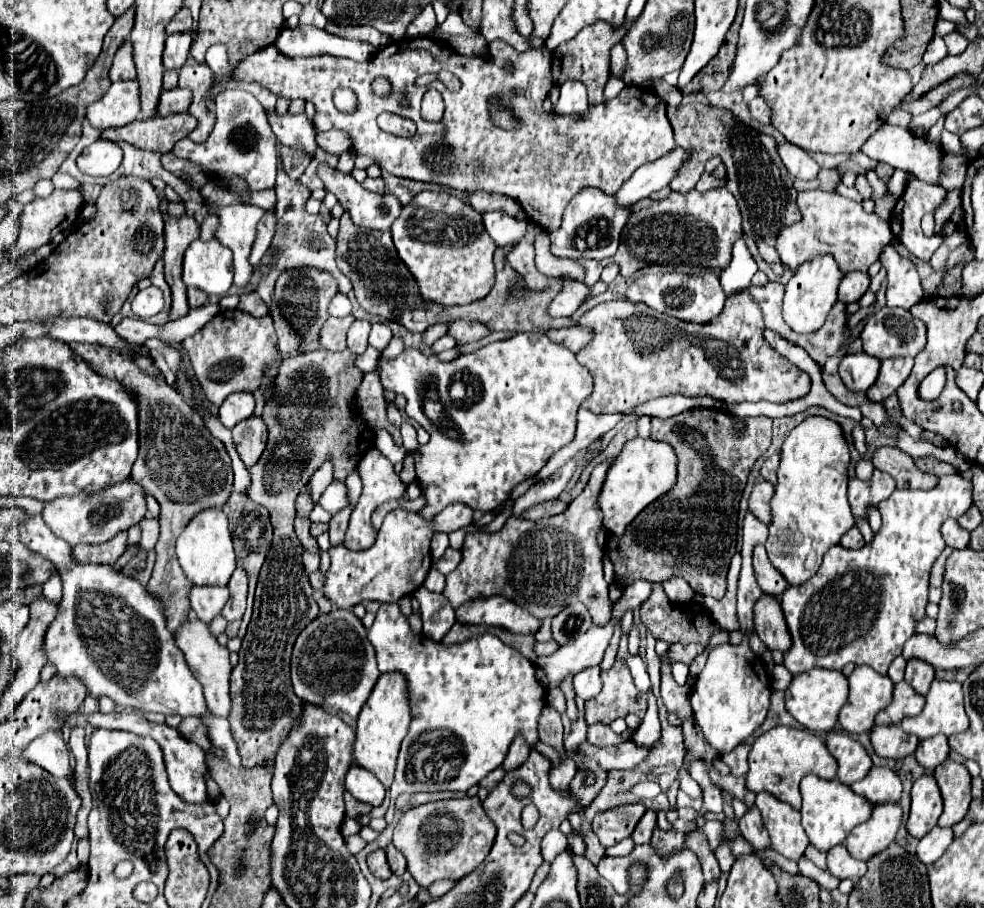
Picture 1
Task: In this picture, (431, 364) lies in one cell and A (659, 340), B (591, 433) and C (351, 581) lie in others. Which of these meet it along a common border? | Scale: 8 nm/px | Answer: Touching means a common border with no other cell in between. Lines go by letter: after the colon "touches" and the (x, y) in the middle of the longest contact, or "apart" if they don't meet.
A: touches (589, 373)
B: touches (564, 445)
C: touches (426, 517)

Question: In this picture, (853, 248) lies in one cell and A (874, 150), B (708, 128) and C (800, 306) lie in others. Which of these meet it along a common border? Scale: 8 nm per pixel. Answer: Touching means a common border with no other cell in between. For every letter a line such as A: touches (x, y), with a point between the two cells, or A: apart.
A: apart
B: touches (793, 222)
C: touches (820, 255)

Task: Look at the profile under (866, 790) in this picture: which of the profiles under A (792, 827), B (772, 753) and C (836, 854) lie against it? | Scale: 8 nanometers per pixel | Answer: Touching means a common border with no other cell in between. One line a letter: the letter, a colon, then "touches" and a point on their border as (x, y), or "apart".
A: apart
B: apart
C: apart

